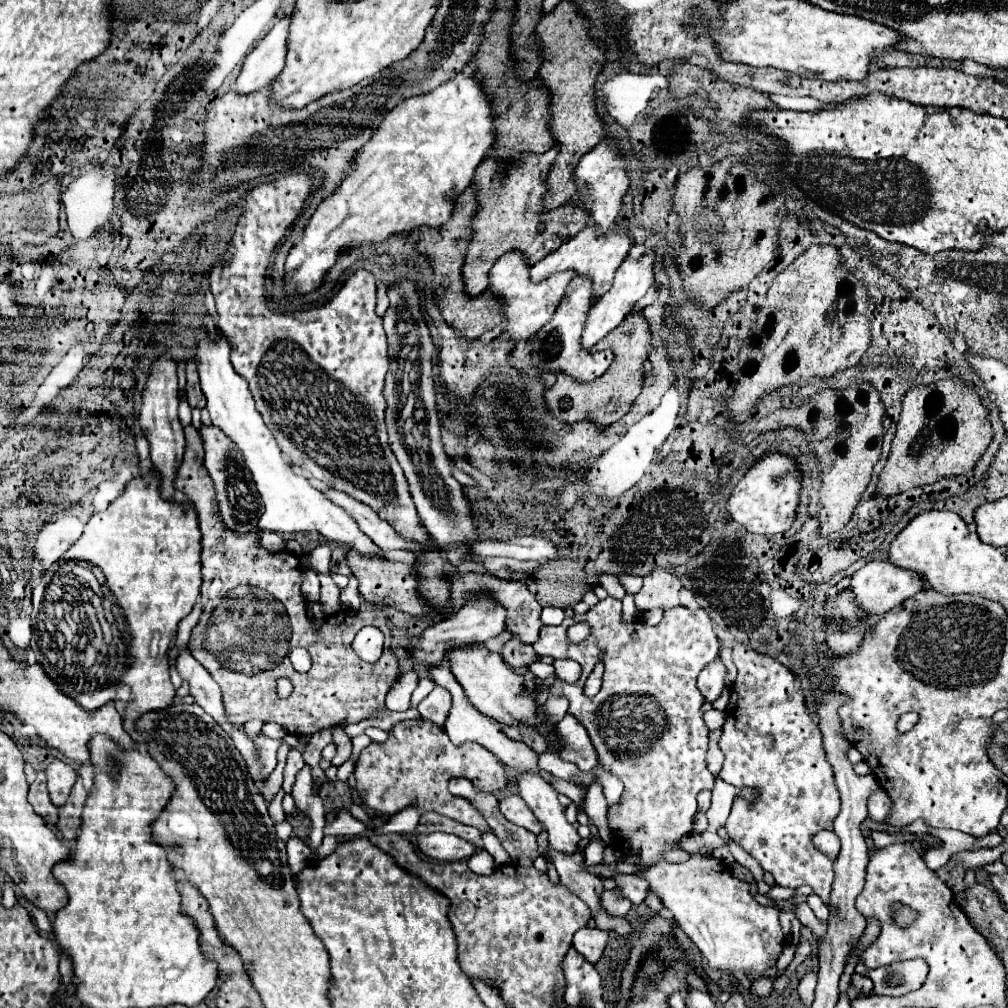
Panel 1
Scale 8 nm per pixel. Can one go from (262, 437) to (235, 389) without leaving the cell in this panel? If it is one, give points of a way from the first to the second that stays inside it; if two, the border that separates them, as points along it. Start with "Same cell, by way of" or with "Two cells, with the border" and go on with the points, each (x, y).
Same cell, by way of (259, 439)

